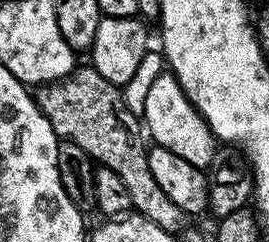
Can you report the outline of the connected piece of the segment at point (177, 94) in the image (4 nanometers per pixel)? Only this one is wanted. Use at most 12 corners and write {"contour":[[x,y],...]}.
{"contour":[[163,71],[141,116],[156,145],[199,169],[217,139]]}

